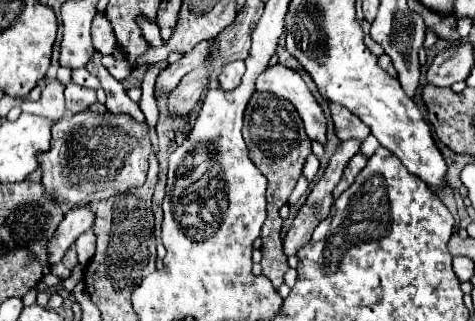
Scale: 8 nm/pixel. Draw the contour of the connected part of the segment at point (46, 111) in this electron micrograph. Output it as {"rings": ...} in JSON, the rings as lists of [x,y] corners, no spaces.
{"rings":[[[45,79],[43,81],[43,93],[41,99],[31,103],[23,101],[21,109],[25,113],[33,113],[51,121],[59,121],[65,115],[65,99],[63,99],[63,85],[57,79]]]}

